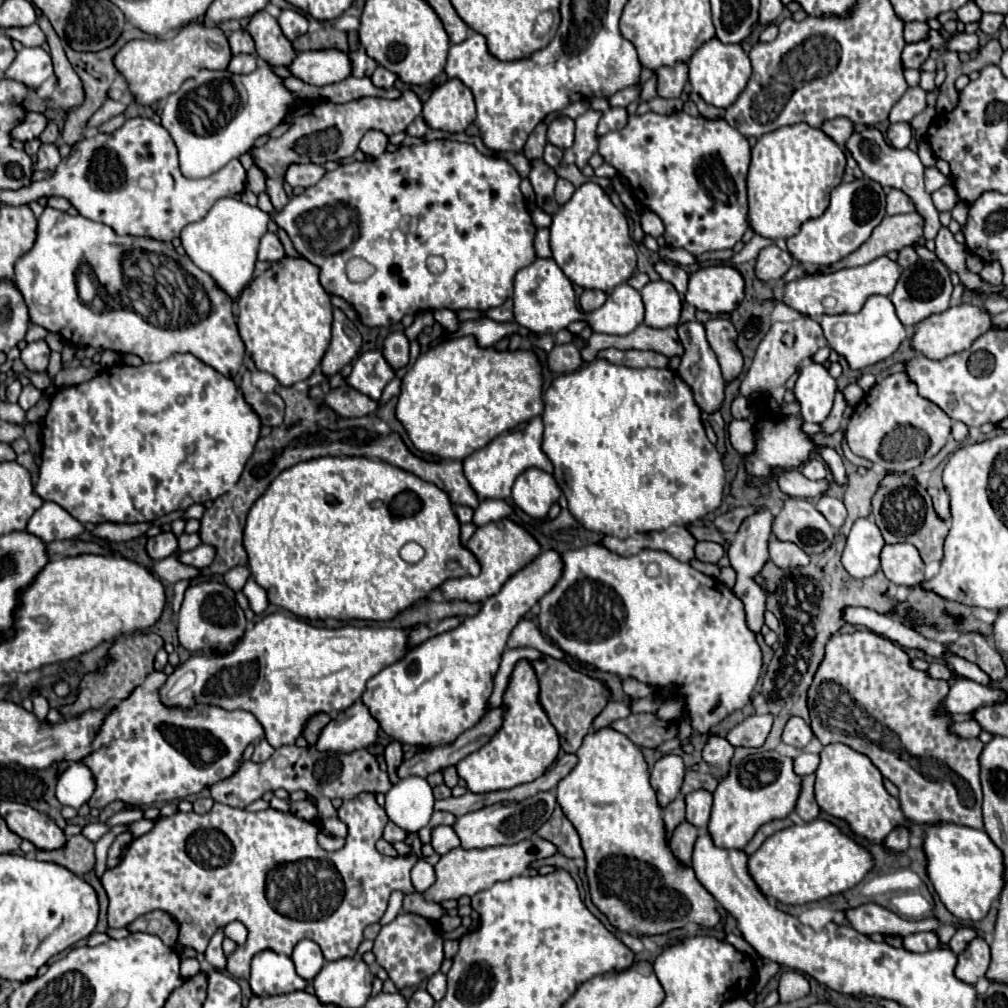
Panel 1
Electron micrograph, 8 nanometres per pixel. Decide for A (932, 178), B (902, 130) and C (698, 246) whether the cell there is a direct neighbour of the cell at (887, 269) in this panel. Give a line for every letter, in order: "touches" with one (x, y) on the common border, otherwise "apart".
A: apart
B: apart
C: apart

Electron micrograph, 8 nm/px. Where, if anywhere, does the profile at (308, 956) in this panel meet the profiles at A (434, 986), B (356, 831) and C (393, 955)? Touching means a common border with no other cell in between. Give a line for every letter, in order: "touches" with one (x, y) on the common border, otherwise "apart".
A: apart
B: touches (313, 941)
C: apart

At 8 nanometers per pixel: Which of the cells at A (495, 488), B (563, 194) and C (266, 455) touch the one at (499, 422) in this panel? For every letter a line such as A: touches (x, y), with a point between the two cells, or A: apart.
A: touches (485, 445)
B: apart
C: touches (451, 459)

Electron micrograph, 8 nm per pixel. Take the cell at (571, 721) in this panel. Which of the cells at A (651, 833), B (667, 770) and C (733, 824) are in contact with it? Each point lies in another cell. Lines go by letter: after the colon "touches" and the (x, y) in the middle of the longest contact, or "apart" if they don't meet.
A: touches (583, 740)
B: apart
C: apart

